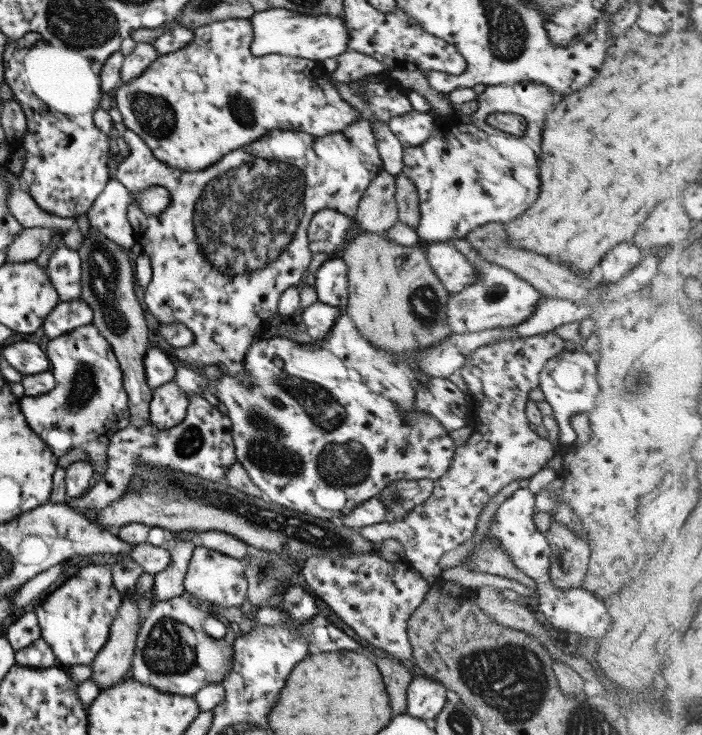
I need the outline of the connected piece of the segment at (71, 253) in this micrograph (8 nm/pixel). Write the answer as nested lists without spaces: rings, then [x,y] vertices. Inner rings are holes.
[[[59,246],[45,261],[47,281],[55,288],[57,302],[80,299],[80,258],[75,250]]]

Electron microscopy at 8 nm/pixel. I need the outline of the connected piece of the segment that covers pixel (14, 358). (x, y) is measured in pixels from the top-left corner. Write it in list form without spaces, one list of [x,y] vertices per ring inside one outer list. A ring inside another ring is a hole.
[[[19,341],[7,344],[1,349],[1,358],[22,376],[50,369],[46,354],[33,342]]]

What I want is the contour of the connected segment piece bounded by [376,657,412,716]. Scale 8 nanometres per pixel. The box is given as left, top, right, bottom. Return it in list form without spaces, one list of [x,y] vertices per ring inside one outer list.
[[[377,658],[376,667],[382,677],[389,706],[393,710],[393,716],[404,714],[406,708],[406,690],[412,677],[409,670],[395,658]]]

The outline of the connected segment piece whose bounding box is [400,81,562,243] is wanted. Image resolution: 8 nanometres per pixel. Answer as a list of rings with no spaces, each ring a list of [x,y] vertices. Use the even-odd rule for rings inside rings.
[[[519,82],[512,85],[489,85],[476,95],[477,108],[475,112],[464,116],[451,114],[434,117],[434,128],[430,138],[417,146],[403,146],[401,173],[411,179],[415,185],[418,196],[419,222],[414,229],[419,241],[431,240],[433,243],[444,243],[448,240],[460,240],[471,233],[477,226],[490,223],[504,223],[527,210],[535,201],[539,193],[539,148],[541,148],[541,127],[545,116],[550,113],[555,105],[562,99],[557,92],[551,92],[543,84],[535,82]],[[489,114],[517,114],[525,120],[523,136],[511,135],[505,131],[494,129],[487,124]]]

